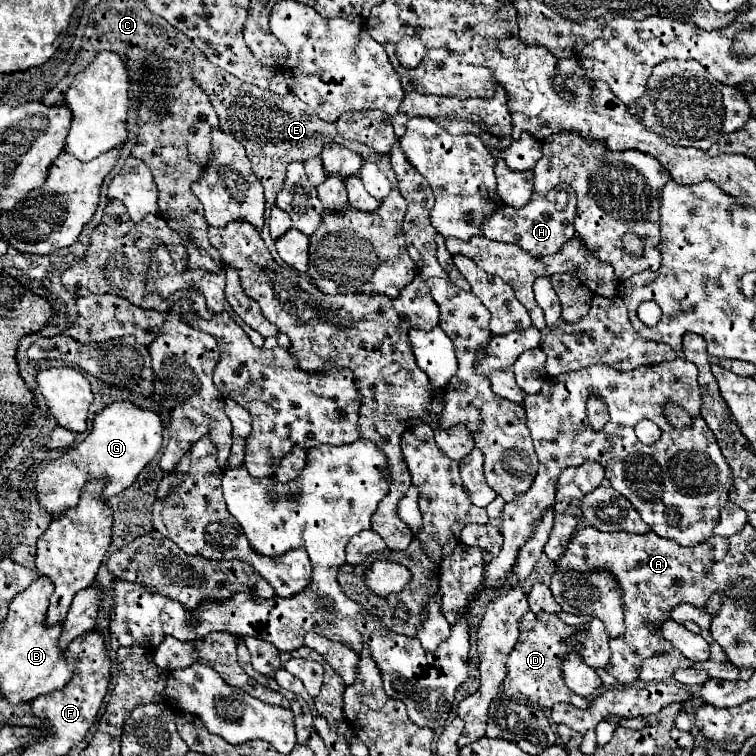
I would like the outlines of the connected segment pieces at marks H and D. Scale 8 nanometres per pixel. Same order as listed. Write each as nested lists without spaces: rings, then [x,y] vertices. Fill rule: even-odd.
[[[560,183],[548,194],[532,194],[532,200],[522,208],[500,206],[494,214],[484,218],[482,234],[500,242],[514,242],[528,250],[532,256],[546,256],[560,250],[560,246],[574,236],[574,217],[576,214],[576,192],[567,183]],[[566,190],[569,193],[568,208],[564,212],[556,210],[556,192]]]
[[[528,612],[520,620],[520,638],[508,658],[508,678],[504,680],[504,692],[508,698],[516,702],[528,702],[530,706],[540,706],[540,708],[552,708],[558,702],[568,702],[578,708],[588,706],[586,698],[580,698],[560,678],[560,658],[572,650],[564,646],[564,638],[568,634],[574,634],[584,626],[566,626],[556,614],[548,612]]]

